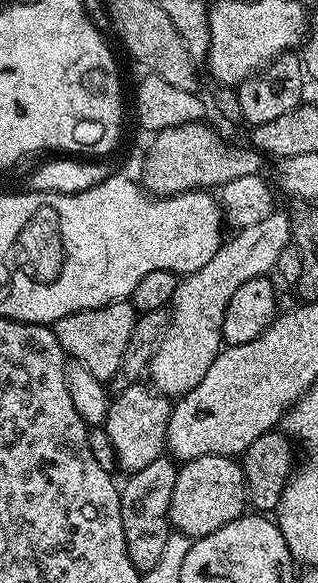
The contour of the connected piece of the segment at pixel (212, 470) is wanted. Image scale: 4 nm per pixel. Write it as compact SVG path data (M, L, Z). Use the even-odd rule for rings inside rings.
M207 455L189 459L177 470L174 493L170 493L169 524L179 534L195 541L222 529L230 521L245 514L249 502L243 466L227 455Z

